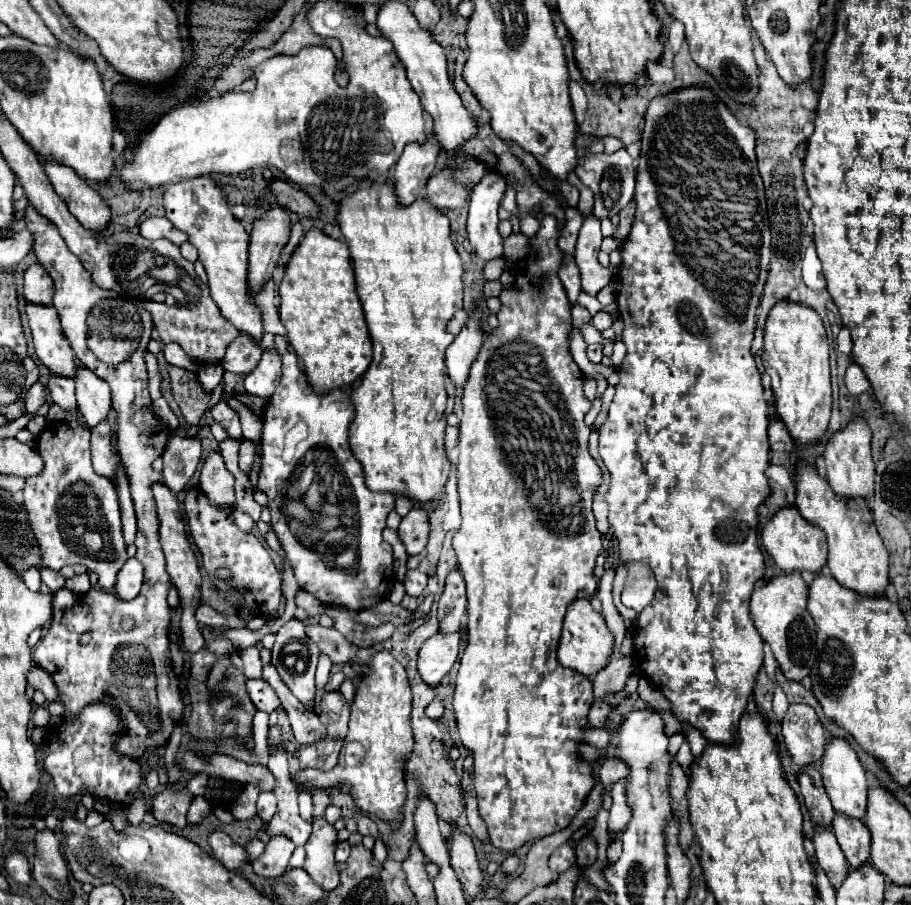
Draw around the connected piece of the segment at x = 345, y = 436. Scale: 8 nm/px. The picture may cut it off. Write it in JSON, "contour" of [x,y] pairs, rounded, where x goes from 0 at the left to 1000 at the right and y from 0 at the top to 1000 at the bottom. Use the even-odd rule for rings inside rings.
{"contour":[[[302,371],[302,385],[311,396],[311,415],[302,435],[293,442],[289,457],[289,519],[284,524],[284,539],[295,550],[297,581],[322,625],[324,641],[330,652],[341,654],[357,670],[379,670],[385,674],[405,672],[425,661],[427,650],[434,643],[431,606],[418,594],[420,583],[425,581],[425,568],[434,561],[434,548],[427,544],[407,544],[401,537],[398,517],[383,495],[383,469],[390,462],[383,435],[379,431],[348,435],[335,420],[328,396],[317,387],[313,373]],[[344,530],[357,530],[357,546],[352,546],[355,557],[359,555],[359,548],[372,548],[372,572],[350,568],[350,564],[337,559],[337,541]]]}

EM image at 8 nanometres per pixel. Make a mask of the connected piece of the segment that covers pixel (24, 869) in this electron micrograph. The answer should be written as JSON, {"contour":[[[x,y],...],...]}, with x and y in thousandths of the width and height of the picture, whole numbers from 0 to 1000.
{"contour":[[[12,941],[5,950],[5,961],[8,966],[23,979],[30,979],[34,975],[34,961],[32,961],[32,952],[25,946],[25,941]]]}

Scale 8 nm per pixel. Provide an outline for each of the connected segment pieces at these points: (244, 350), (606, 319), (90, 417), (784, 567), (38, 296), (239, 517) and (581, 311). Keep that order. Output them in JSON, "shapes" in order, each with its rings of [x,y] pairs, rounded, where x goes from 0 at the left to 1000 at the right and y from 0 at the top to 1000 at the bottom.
{"shapes":[[[[262,369],[258,378],[249,382],[243,404],[249,411],[273,413],[286,398],[286,391],[289,391],[289,385],[282,378],[278,378],[278,373],[273,373],[271,369]]],[[[658,343],[658,345],[653,347],[653,351],[651,351],[651,360],[653,360],[658,367],[671,362],[671,358],[673,358],[673,349],[666,347],[666,345],[662,345],[662,343]]],[[[85,407],[82,415],[85,427],[85,446],[87,455],[91,457],[91,464],[95,471],[106,471],[117,464],[124,446],[122,446],[122,431],[115,420],[106,418],[95,407]]],[[[857,561],[838,583],[835,597],[838,597],[840,608],[844,610],[844,614],[849,617],[849,621],[853,623],[853,628],[857,632],[899,634],[908,623],[906,590],[897,581],[884,577],[884,572],[879,572],[879,568],[875,568],[875,561]]],[[[36,292],[34,296],[30,296],[27,314],[25,314],[25,327],[30,334],[43,336],[43,338],[56,338],[58,312],[45,292]]],[[[257,564],[256,567],[257,577],[267,587],[276,589],[281,583],[282,578],[271,568],[261,564]]],[[[631,336],[629,338],[629,358],[636,362],[638,358],[647,358],[647,351],[649,351],[649,347],[647,347],[647,343],[644,340],[640,340],[640,338],[636,338],[636,336]]]]}

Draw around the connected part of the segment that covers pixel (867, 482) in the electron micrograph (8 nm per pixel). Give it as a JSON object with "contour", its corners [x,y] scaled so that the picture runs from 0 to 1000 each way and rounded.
{"contour":[[[939,462],[925,475],[914,480],[906,497],[908,533],[921,546],[930,550],[954,550],[958,546],[960,533],[960,513],[956,506],[956,475],[947,462]]]}

